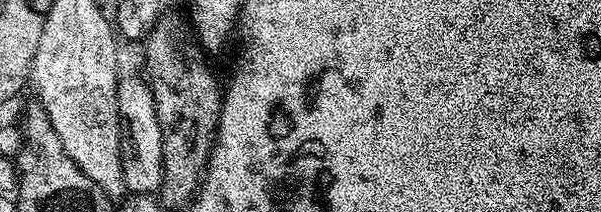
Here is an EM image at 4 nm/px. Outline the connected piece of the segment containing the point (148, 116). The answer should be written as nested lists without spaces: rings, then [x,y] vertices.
[[[124,73],[117,88],[117,108],[119,120],[123,123],[123,175],[131,194],[158,195],[159,185],[163,183],[163,153],[161,152],[161,124],[157,124],[157,108],[153,92],[146,77]]]

